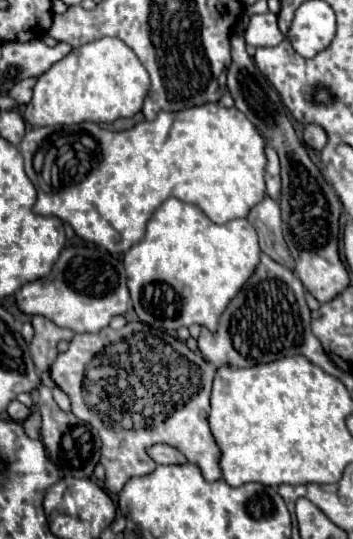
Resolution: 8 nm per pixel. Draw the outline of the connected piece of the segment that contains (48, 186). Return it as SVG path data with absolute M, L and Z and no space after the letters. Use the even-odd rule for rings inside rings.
M217 102L179 112L159 112L155 120L143 120L123 132L103 130L95 122L33 128L25 134L19 150L25 158L25 172L37 188L37 204L33 210L41 216L57 216L69 222L77 236L103 246L111 254L127 252L127 248L143 240L151 214L167 198L197 204L215 224L247 218L249 210L265 198L265 140L243 112ZM37 152L39 172L33 166Z

